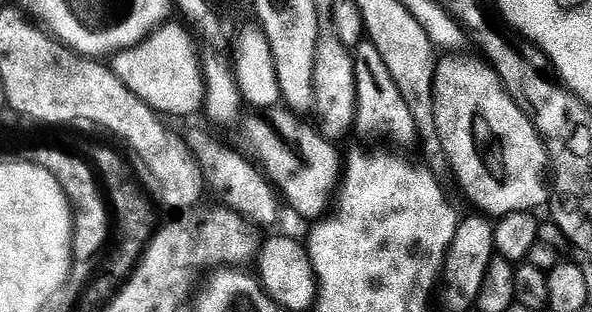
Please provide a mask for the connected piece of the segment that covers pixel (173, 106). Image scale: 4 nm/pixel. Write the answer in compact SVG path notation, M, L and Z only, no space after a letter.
M166 23L153 30L140 45L124 50L112 58L113 74L126 85L141 101L145 101L158 114L170 113L173 117L185 117L205 104L205 74L202 54L197 54L198 42L184 24Z

